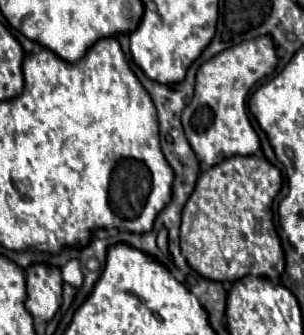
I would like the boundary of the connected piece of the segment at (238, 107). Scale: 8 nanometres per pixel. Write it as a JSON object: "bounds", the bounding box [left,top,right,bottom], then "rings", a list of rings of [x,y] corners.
{"bounds":[181,35,277,165],"rings":[[[261,35],[233,45],[205,61],[195,79],[195,95],[183,109],[181,121],[185,135],[199,161],[213,165],[229,155],[253,155],[259,149],[259,137],[247,115],[247,99],[261,79],[277,67],[277,53],[271,35]]]}

